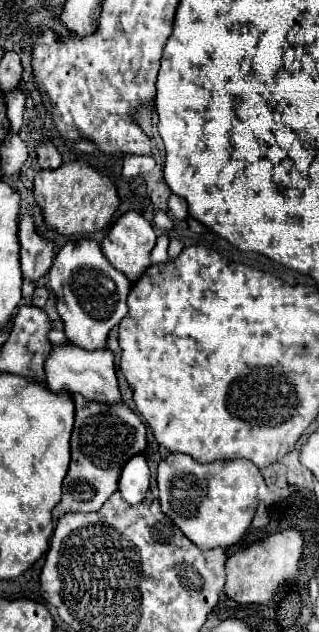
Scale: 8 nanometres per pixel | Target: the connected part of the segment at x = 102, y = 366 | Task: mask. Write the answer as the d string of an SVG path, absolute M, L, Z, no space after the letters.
M71 342L53 346L49 352L49 358L45 360L45 376L47 384L51 390L67 390L67 392L79 392L87 400L95 402L105 402L105 404L117 404L121 402L119 386L117 386L117 376L115 376L115 362L113 362L113 352L109 348L103 350L83 350Z

